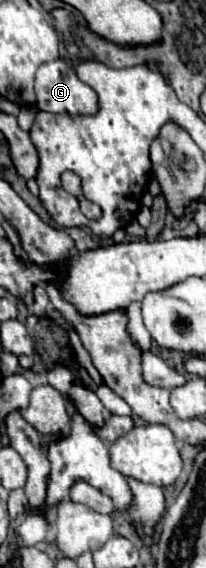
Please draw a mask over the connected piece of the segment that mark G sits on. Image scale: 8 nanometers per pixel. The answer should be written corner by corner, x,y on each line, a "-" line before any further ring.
55,59
55,61
49,61
45,65
41,65
37,69
37,75
35,75
35,104
32,108
21,107
21,113
19,113
19,125
21,129
29,131
33,125
36,114
39,111
46,111
49,113
69,113
69,115
95,115
99,111
99,99
97,99
97,93
87,85
83,83
75,69
69,67
63,59

